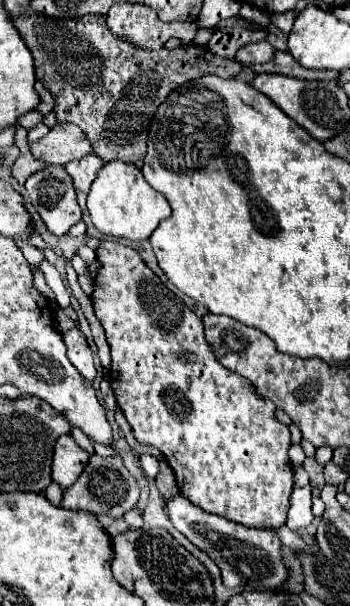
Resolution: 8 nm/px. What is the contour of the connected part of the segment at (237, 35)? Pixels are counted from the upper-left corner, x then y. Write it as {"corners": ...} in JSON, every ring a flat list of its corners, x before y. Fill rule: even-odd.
{"corners":[[219,28,215,30,215,34,209,40,209,50,221,58,233,58,235,52,249,44,249,42,257,42,265,38,265,30,249,30,249,28]]}

